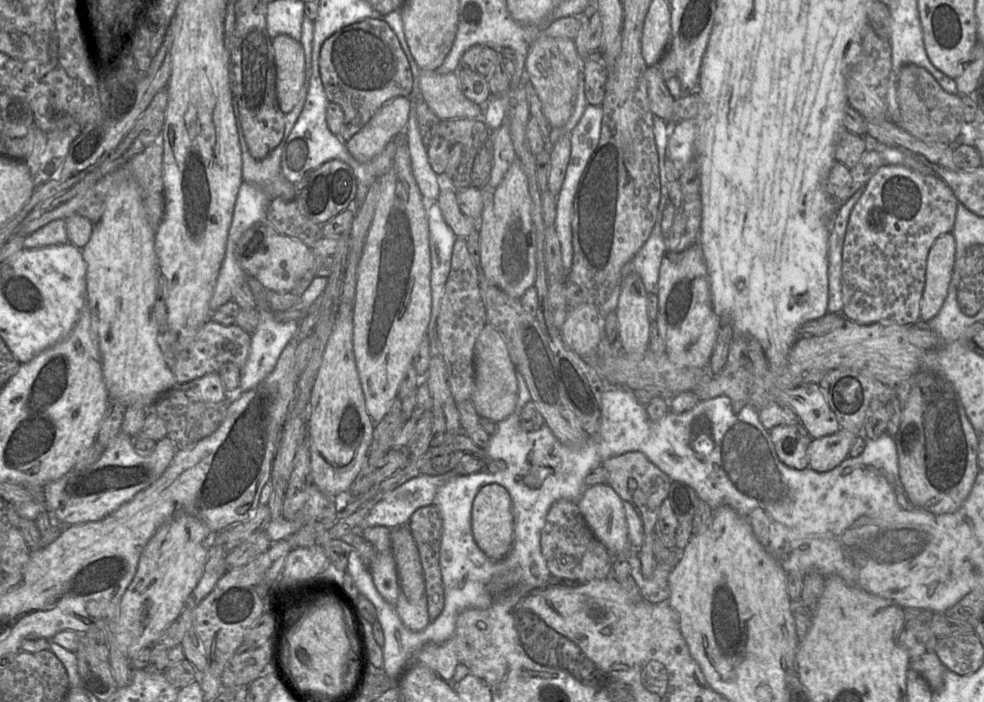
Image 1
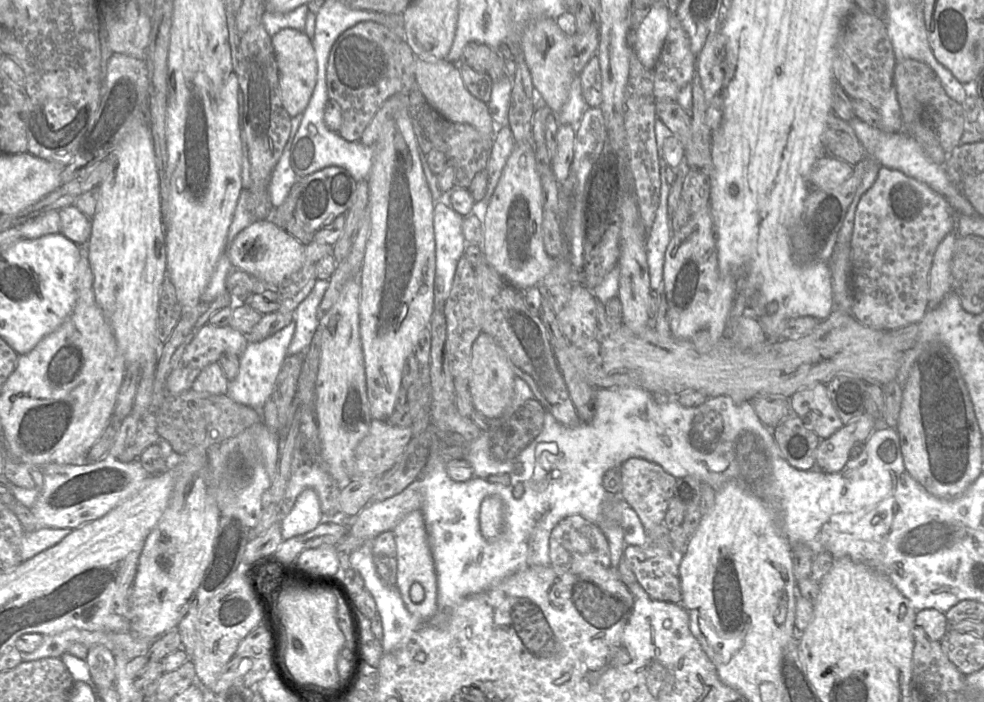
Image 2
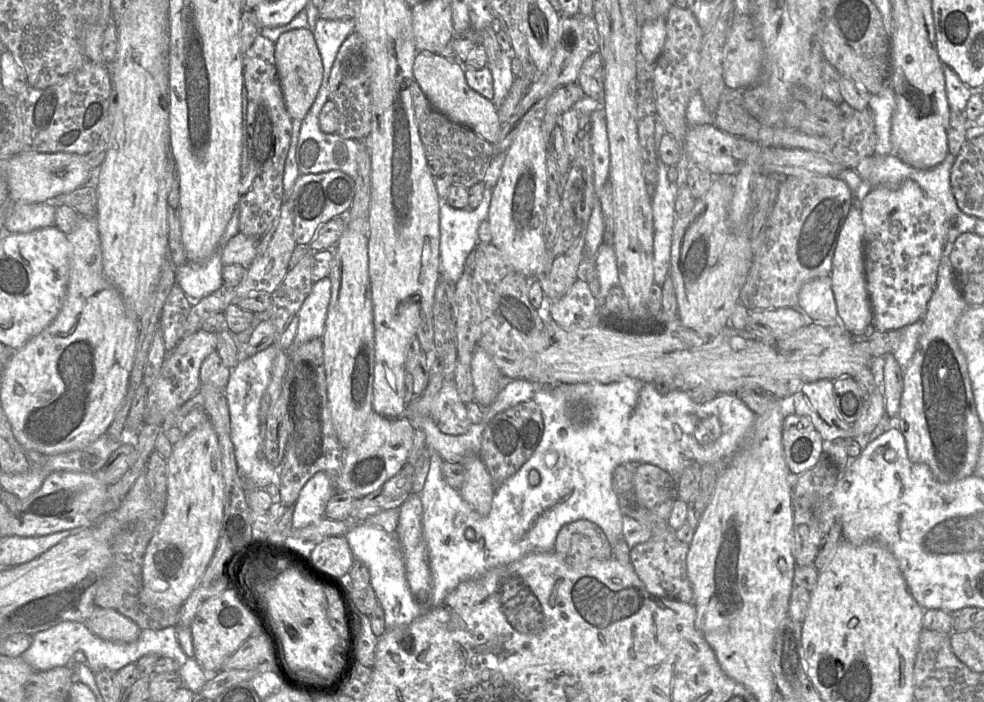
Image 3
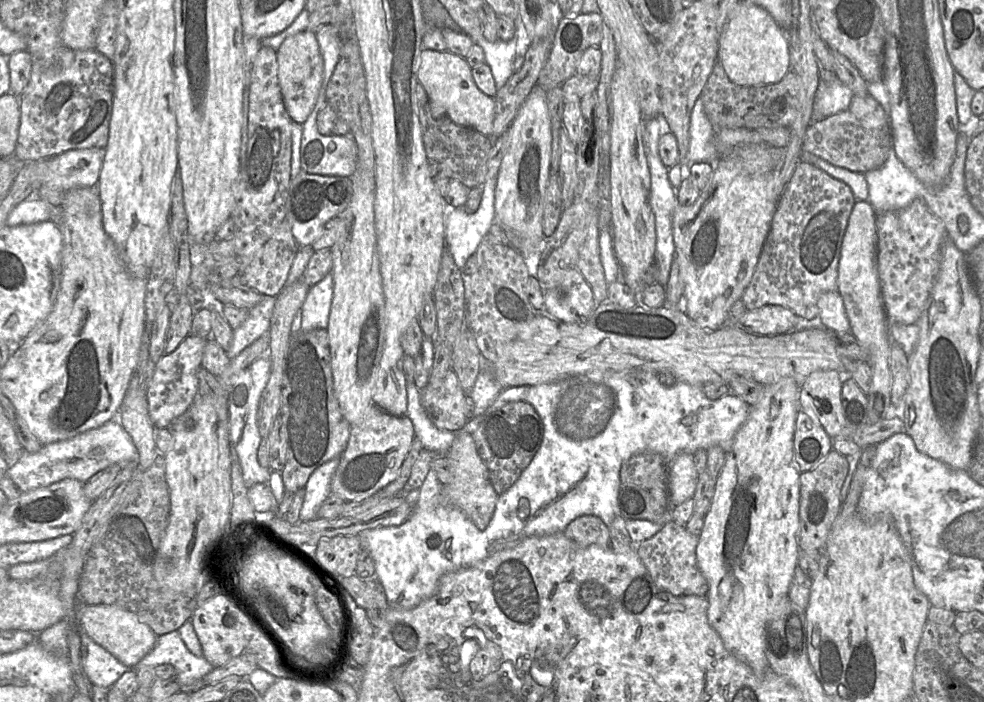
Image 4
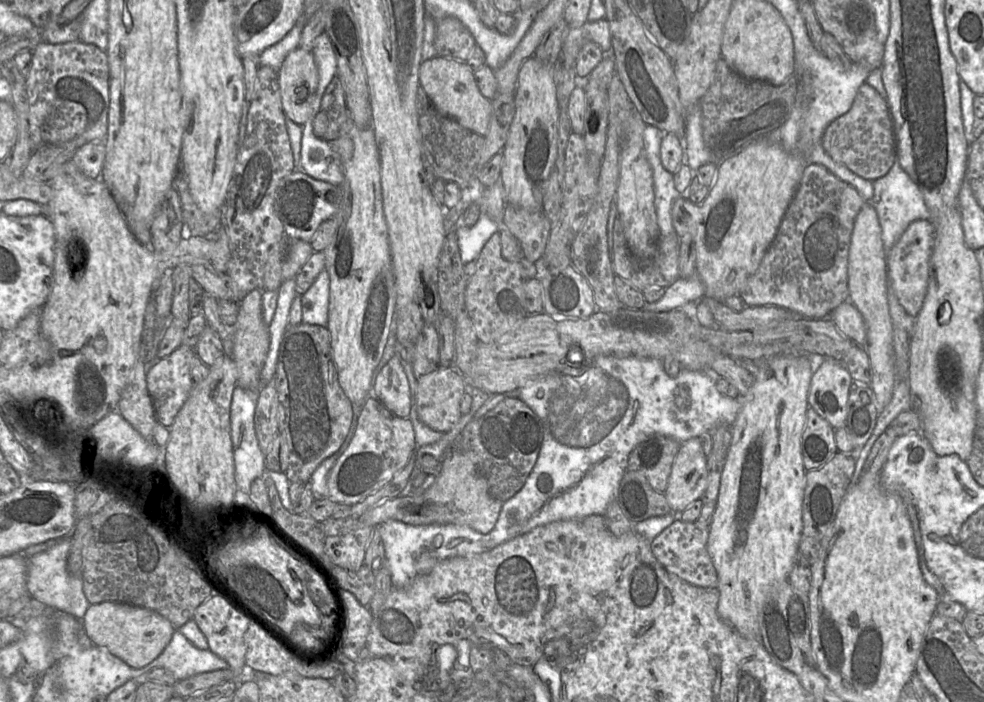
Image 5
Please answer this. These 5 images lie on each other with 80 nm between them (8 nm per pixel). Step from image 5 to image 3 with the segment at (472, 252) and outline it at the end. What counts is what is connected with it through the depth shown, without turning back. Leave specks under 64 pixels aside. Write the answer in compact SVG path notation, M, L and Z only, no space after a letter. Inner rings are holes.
M496 153L486 171L483 179L484 192L481 203L474 209L455 209L445 201L441 202L439 212L440 227L440 278L456 283L464 272L464 264L468 254L479 242L478 228L480 224L487 220L489 206L494 188L501 174L502 165L506 153Z

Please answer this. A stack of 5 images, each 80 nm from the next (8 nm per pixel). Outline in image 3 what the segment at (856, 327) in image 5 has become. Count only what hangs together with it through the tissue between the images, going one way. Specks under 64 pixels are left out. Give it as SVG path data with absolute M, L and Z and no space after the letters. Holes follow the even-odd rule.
M830 276L811 280L802 286L798 295L798 309L809 322L826 325L839 323Z

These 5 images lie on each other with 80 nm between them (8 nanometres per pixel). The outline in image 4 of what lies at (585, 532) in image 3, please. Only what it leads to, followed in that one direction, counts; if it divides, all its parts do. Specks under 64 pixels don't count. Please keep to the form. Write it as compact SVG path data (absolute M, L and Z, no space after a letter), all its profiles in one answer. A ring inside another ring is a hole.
M594 515L577 517L565 528L563 533L580 547L591 545L610 547L610 528Z

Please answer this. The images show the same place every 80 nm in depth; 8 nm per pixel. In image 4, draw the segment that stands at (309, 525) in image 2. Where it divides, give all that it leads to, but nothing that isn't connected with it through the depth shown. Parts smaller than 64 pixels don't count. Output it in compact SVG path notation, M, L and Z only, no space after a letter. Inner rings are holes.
M340 457L325 462L310 475L304 487L305 497L299 514L300 521L309 521L317 517L319 507L331 494L331 483Z

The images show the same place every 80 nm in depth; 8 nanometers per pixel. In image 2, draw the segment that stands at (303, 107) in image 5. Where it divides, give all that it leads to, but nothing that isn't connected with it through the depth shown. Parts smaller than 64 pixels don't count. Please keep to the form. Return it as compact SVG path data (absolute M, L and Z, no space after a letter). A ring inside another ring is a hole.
M285 28L272 37L272 46L279 70L282 104L291 118L303 114L317 81L317 60L312 40L305 32Z

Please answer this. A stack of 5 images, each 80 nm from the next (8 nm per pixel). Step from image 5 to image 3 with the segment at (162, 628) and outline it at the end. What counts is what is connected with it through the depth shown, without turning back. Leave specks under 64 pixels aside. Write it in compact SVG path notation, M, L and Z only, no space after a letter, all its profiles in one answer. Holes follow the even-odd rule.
M96 607L85 624L96 636L119 643L135 641L141 631L131 619L110 608Z

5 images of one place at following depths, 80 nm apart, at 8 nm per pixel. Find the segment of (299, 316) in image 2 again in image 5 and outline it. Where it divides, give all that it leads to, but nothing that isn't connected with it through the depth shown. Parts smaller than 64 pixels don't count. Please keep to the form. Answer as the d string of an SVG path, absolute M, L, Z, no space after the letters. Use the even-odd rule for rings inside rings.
M326 269L322 270L310 288L301 295L302 322L328 327L330 300L330 278Z

